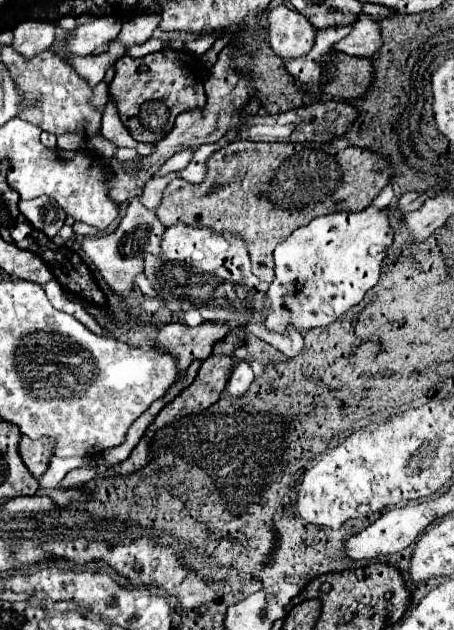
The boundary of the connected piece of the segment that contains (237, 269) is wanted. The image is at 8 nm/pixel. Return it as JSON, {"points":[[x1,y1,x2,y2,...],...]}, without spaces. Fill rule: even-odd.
{"points":[[175,224,165,228,161,238,161,252,157,256,145,254,143,274,155,292,173,308,199,310,203,320,235,322,249,334,271,344,287,358,303,352,303,336,289,328,283,334,265,328,265,300,267,294,259,288,259,278,251,272,247,244,231,232,215,232,211,228,197,228]]}

